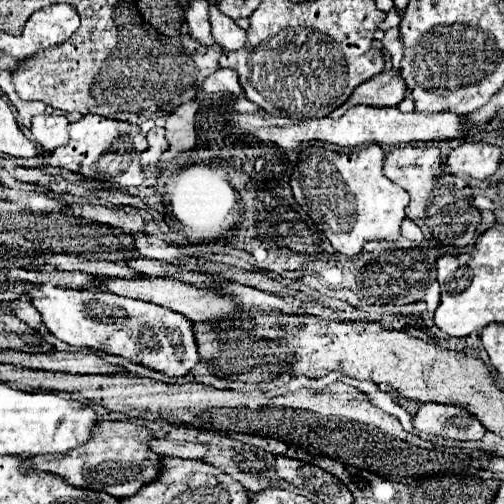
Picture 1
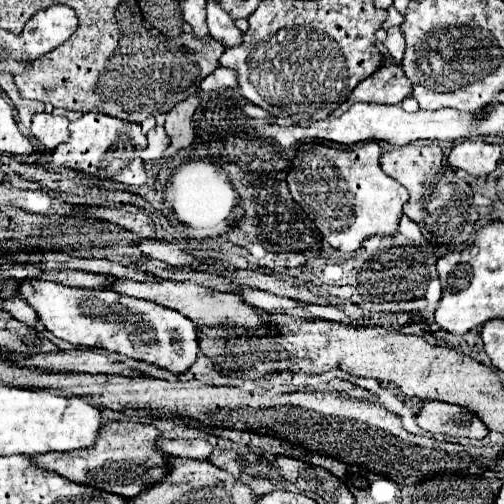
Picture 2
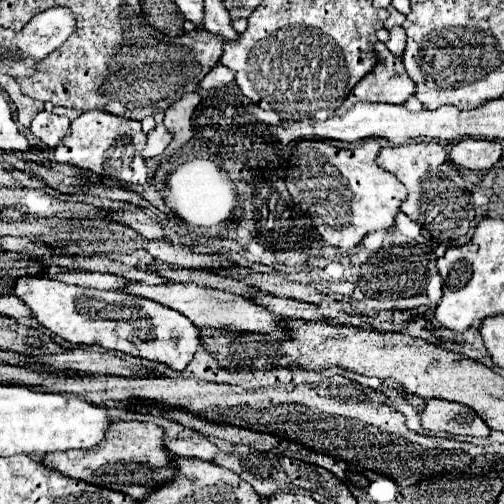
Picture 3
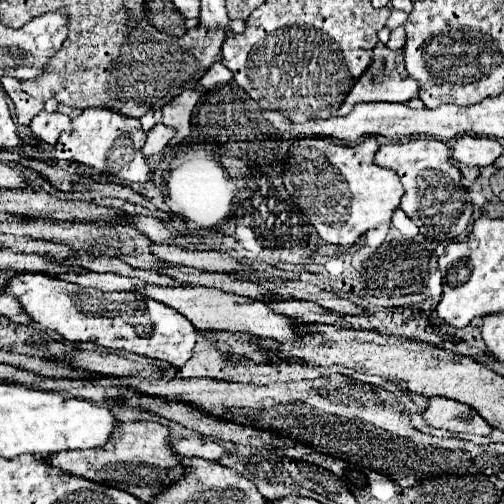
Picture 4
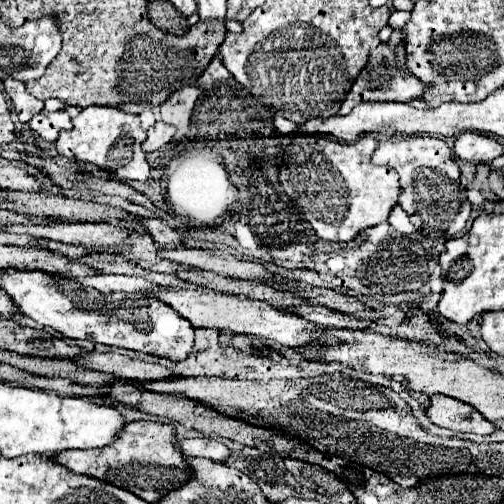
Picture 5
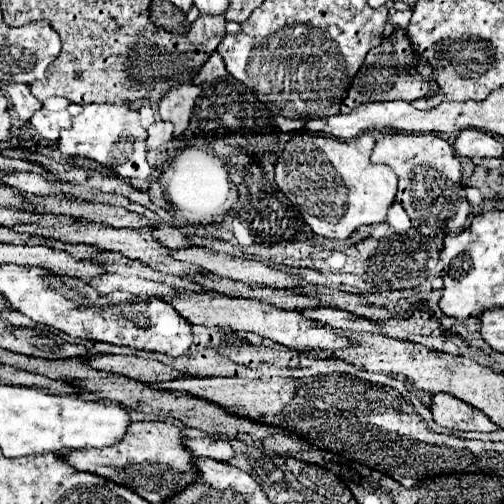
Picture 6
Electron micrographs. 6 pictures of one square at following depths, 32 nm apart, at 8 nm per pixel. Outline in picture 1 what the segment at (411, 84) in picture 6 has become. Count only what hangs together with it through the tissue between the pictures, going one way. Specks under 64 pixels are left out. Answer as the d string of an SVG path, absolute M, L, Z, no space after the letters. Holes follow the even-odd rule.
M390 68L388 72L380 72L376 74L376 78L366 80L364 84L360 84L360 88L356 88L356 92L352 92L352 96L330 114L330 118L340 118L348 106L356 106L356 104L370 104L370 106L396 106L400 104L408 94L406 82L400 76L400 70Z

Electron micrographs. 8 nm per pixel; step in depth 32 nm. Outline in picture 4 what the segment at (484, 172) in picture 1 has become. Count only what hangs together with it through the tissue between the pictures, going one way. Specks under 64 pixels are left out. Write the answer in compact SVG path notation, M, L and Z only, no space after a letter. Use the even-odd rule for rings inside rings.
M460 136L452 148L454 160L468 166L490 166L500 154L500 142L496 138L482 136Z

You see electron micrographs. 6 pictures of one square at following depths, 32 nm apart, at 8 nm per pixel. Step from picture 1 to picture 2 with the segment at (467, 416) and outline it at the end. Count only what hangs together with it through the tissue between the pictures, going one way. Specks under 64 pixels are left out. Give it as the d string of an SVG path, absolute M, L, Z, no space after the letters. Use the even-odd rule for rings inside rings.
M438 400L424 402L422 410L418 412L418 426L426 432L454 438L484 438L490 432L474 412L468 412L468 408L458 404L444 404Z

